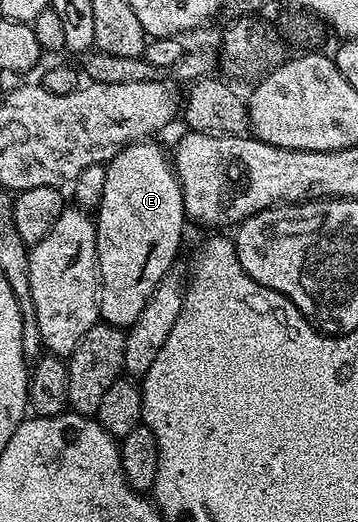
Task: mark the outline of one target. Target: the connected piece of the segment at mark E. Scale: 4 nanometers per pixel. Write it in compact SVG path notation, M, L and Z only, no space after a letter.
M154 140L133 142L123 147L105 164L104 196L96 208L96 252L98 253L98 313L110 326L128 328L144 312L148 296L156 292L160 280L175 269L178 249L182 246L182 229L188 226L182 189L168 161L168 154Z

